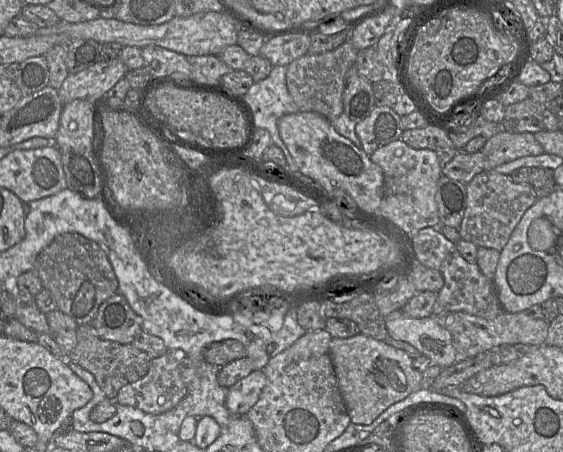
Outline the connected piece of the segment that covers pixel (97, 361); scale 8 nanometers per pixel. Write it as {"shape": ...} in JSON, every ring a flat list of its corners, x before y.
{"shape":[[91,324,78,326,77,344,69,354,69,360,90,372,106,398,115,400,119,390,144,377,148,371,151,358,132,344,120,344,104,340,98,336]]}

